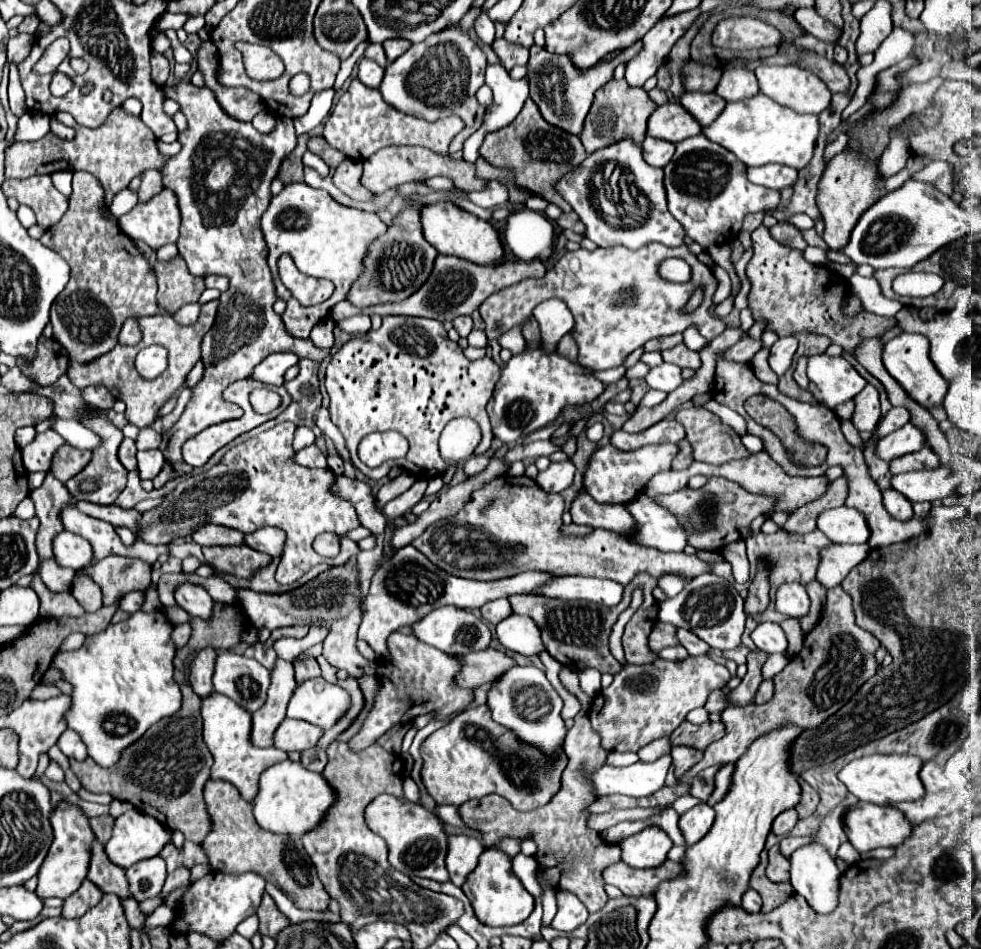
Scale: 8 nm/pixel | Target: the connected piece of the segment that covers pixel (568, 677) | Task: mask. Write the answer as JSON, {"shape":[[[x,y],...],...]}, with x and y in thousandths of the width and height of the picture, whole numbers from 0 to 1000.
{"shape":[[[573,702],[573,706],[571,706],[571,719],[573,719],[573,723],[581,729],[581,731],[585,731],[589,738],[591,738],[591,742],[593,742],[593,746],[599,750],[599,746],[601,746],[601,736],[591,727],[591,721],[589,721],[589,710],[585,708],[585,706],[581,706],[581,704],[577,704],[577,702]]]}

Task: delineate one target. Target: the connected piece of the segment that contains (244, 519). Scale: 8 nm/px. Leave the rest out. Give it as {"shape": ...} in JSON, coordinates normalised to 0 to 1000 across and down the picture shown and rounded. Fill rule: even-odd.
{"shape":[[[298,445],[281,447],[273,455],[265,457],[261,462],[255,462],[247,468],[236,470],[228,478],[228,483],[220,491],[216,491],[214,495],[204,497],[204,499],[196,499],[196,502],[183,506],[181,512],[173,521],[167,523],[163,533],[145,540],[145,558],[139,561],[139,567],[147,569],[151,573],[173,573],[175,569],[188,567],[188,565],[196,563],[198,558],[202,558],[210,552],[222,552],[222,554],[239,556],[239,558],[245,558],[249,563],[255,563],[255,561],[259,561],[263,556],[269,556],[269,554],[281,554],[281,556],[292,558],[292,563],[294,563],[290,584],[287,584],[285,594],[283,594],[281,613],[298,615],[298,613],[306,611],[318,596],[322,596],[326,592],[332,592],[336,596],[353,594],[359,586],[363,586],[367,582],[363,571],[353,567],[353,561],[367,554],[365,542],[363,542],[363,537],[357,529],[330,529],[330,495],[306,493],[296,485],[296,481],[300,481],[298,464],[300,464],[300,453],[302,451],[304,449],[298,447]],[[328,561],[340,561],[343,565],[347,565],[347,584],[343,588],[330,588],[330,586],[320,582],[318,571]]]}

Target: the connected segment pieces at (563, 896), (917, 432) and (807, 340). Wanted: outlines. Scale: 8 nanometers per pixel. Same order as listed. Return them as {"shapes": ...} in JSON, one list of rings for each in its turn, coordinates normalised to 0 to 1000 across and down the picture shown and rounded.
{"shapes":[[[[573,938],[569,940],[569,963],[563,969],[563,976],[573,982],[585,982],[589,976],[593,976],[599,967],[597,955],[585,946],[581,940]]],[[[919,449],[915,453],[911,453],[909,457],[901,459],[895,468],[893,468],[893,481],[907,487],[911,483],[917,483],[922,478],[934,476],[942,472],[942,455],[934,449]]],[[[818,350],[818,352],[809,352],[815,360],[809,379],[813,379],[815,375],[824,375],[824,373],[836,373],[838,369],[842,369],[846,365],[846,358],[842,354],[834,354],[834,352],[826,352],[826,350]]]]}

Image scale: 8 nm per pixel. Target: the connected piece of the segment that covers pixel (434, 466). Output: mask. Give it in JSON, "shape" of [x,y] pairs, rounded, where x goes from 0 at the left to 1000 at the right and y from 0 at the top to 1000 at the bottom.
{"shape":[[[391,333],[389,344],[385,348],[375,348],[369,354],[363,354],[355,358],[336,379],[332,388],[332,413],[336,417],[336,440],[345,449],[345,453],[351,459],[353,472],[357,476],[357,485],[363,495],[367,495],[373,504],[387,506],[391,504],[398,493],[375,493],[365,483],[365,468],[373,457],[379,455],[391,455],[391,453],[404,453],[410,459],[414,459],[418,474],[412,481],[418,489],[410,489],[414,497],[418,497],[424,504],[438,504],[444,499],[451,499],[457,489],[449,481],[446,474],[446,462],[451,451],[467,438],[479,438],[487,445],[491,453],[491,466],[483,474],[483,478],[495,478],[502,468],[502,451],[495,436],[495,426],[502,419],[504,407],[510,398],[510,386],[499,377],[493,375],[489,379],[475,379],[471,373],[471,367],[457,358],[455,348],[451,339],[438,337],[438,335],[422,335],[422,333]]]}

